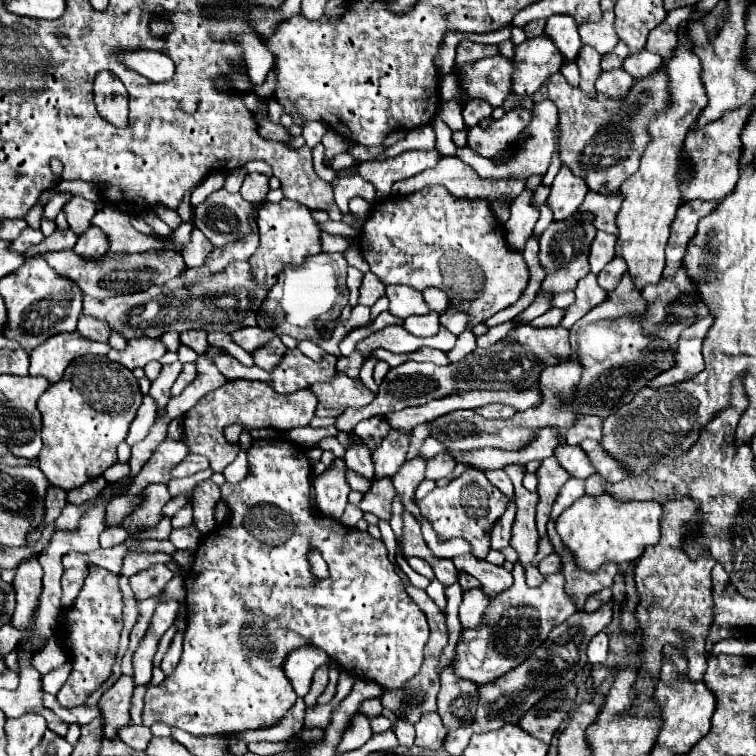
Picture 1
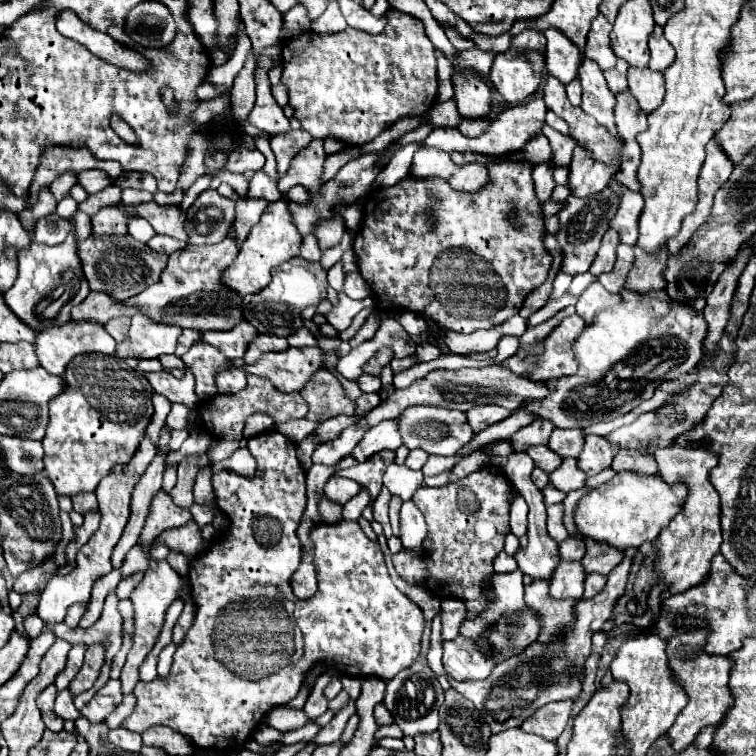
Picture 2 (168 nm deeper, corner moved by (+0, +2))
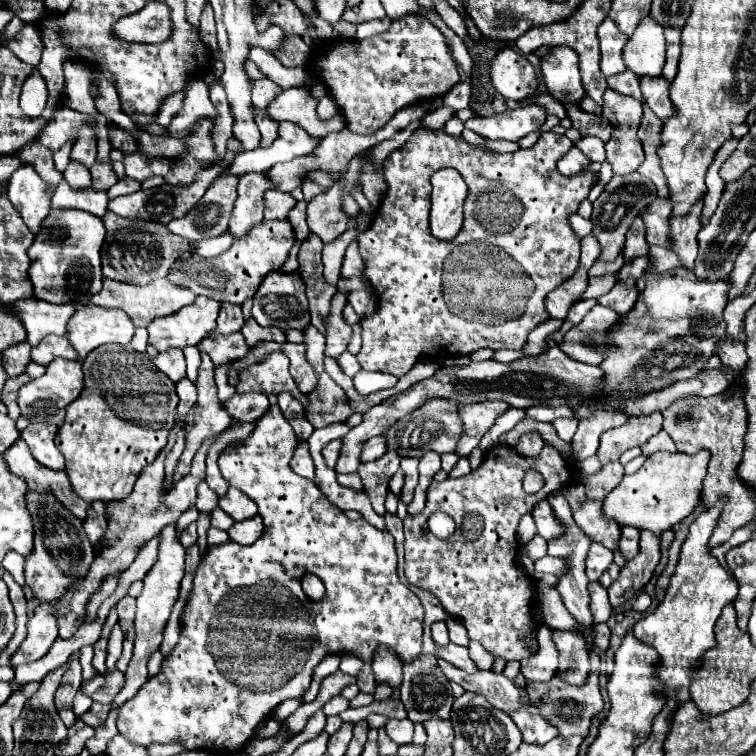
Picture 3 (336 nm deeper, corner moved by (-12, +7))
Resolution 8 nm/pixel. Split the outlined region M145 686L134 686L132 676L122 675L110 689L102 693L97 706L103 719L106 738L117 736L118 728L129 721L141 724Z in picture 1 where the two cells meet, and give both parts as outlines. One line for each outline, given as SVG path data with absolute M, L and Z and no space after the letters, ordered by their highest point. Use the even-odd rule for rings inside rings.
M122 675L110 689L102 693L97 706L103 719L103 736L106 738L117 736L118 728L129 723L134 689L132 676Z
M135 686L132 693L131 706L129 709L129 720L134 724L141 724L144 701L145 686Z

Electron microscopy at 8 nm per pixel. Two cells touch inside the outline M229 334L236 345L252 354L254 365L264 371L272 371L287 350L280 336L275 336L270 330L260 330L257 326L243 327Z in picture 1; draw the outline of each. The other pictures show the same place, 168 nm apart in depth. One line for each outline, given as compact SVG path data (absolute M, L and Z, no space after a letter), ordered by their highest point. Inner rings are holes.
M243 327L243 329L236 330L230 334L230 339L239 345L244 351L253 353L258 347L263 347L268 343L269 339L275 337L273 331L260 330L259 327Z
M275 336L269 339L263 347L258 347L251 353L254 358L254 365L270 372L281 361L286 350L287 348L282 344L280 336Z

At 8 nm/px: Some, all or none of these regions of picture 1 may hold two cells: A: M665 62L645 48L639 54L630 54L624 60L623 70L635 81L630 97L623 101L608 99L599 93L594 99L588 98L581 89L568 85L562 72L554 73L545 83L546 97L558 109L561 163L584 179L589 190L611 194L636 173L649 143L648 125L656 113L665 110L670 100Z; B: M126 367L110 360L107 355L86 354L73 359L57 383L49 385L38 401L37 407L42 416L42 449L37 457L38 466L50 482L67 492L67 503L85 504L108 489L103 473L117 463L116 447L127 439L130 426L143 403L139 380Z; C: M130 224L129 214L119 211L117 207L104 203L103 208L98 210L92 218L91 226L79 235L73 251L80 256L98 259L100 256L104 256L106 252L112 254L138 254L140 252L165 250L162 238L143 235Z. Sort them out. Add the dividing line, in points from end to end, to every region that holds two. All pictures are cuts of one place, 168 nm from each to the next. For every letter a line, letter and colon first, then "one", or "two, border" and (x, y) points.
A: two, border (664, 66), (653, 74), (635, 80)
B: two, border (101, 476), (93, 478), (67, 492)
C: two, border (91, 225), (96, 224), (107, 234), (109, 241), (108, 251)

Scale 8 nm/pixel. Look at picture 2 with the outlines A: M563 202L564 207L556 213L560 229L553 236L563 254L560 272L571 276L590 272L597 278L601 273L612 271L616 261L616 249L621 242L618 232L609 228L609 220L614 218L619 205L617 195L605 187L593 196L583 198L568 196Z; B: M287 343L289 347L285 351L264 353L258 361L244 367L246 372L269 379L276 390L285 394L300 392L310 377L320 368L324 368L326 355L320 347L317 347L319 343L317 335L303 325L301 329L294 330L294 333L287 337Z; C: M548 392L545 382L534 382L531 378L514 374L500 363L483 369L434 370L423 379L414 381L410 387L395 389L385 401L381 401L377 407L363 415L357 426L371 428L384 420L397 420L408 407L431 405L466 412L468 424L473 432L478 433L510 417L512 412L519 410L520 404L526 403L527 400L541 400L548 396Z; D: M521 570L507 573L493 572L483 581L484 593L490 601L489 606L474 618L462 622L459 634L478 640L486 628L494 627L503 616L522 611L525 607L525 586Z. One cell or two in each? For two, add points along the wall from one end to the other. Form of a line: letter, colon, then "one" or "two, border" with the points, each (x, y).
A: two, border (609, 228), (602, 235), (596, 254), (589, 266), (589, 271)
B: two, border (289, 346), (303, 346), (316, 346)
C: two, border (512, 411), (497, 404), (483, 404), (471, 407), (466, 412)
D: one

